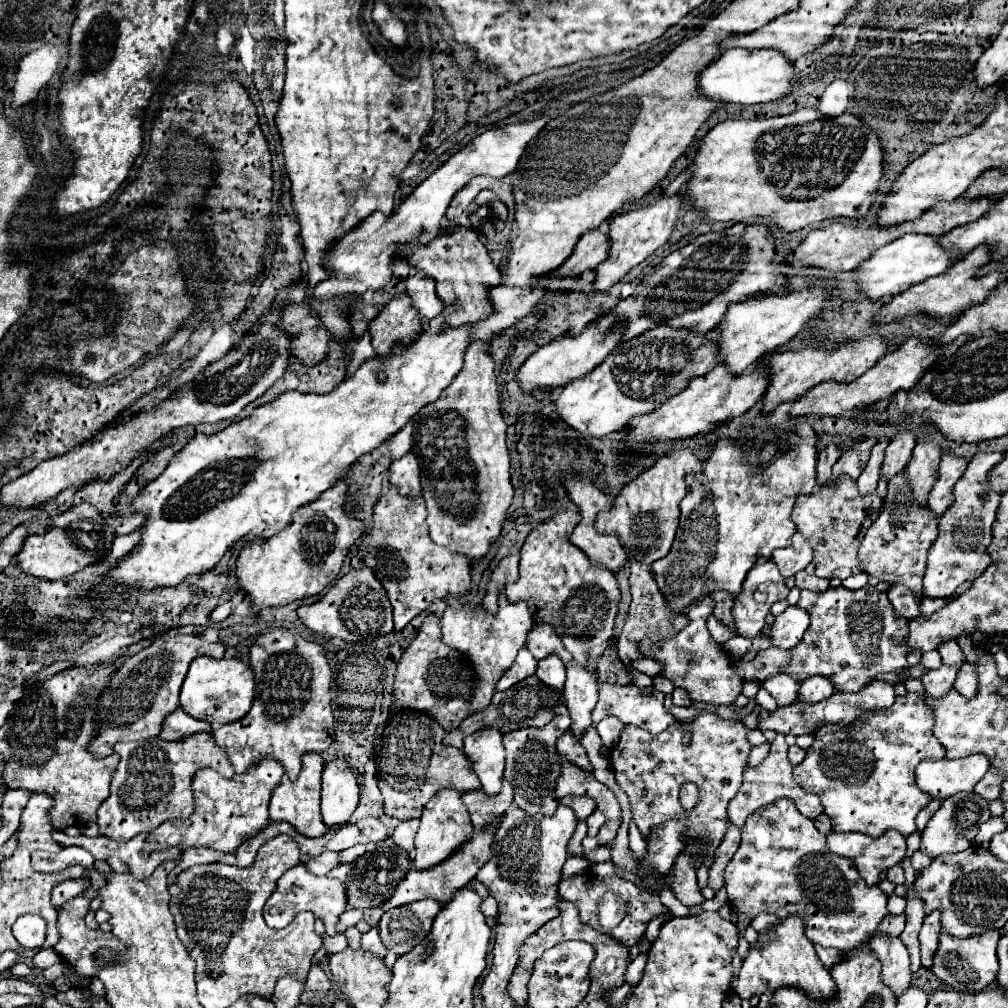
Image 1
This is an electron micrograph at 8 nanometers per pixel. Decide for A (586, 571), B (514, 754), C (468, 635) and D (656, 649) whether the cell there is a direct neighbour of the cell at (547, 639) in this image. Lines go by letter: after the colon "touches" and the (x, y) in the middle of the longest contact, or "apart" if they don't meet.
A: touches (557, 635)
B: apart
C: touches (527, 632)
D: apart

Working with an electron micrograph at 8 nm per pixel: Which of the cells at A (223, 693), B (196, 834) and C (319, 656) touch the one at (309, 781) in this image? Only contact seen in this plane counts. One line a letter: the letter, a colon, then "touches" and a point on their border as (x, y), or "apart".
A: apart
B: touches (271, 795)
C: touches (301, 764)

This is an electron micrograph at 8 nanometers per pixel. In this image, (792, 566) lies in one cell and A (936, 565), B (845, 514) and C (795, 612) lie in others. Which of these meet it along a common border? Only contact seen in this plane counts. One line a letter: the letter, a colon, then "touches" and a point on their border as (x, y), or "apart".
A: apart
B: touches (809, 544)
C: apart

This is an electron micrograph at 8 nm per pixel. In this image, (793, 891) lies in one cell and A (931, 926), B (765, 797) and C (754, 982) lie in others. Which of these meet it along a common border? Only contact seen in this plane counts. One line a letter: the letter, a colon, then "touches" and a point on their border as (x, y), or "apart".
A: apart
B: touches (776, 800)
C: touches (804, 923)

